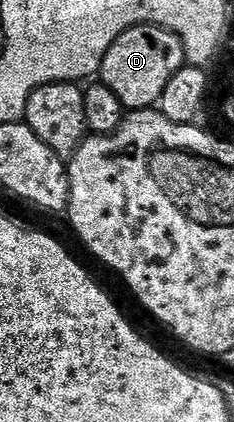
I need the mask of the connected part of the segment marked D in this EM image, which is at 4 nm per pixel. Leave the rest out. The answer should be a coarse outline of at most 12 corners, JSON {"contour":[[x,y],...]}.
{"contour":[[142,25],[107,49],[99,79],[126,109],[157,104],[186,66],[176,33]]}

